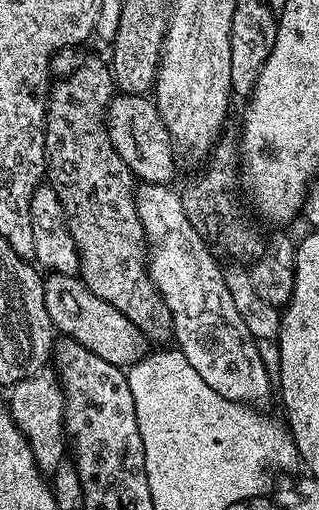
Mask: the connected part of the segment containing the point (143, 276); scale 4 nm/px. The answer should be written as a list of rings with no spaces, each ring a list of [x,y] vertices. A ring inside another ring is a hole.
[[[90,55],[83,59],[83,62],[78,66],[76,72],[53,83],[50,90],[49,103],[46,105],[45,116],[46,180],[53,188],[53,191],[56,192],[56,196],[59,197],[60,204],[64,208],[68,232],[72,232],[72,240],[78,249],[78,274],[83,284],[87,286],[93,294],[100,296],[100,300],[112,304],[112,308],[116,308],[124,316],[128,316],[128,320],[132,320],[132,324],[136,324],[136,328],[140,328],[140,332],[146,337],[147,343],[154,344],[154,342],[162,342],[158,344],[166,344],[169,343],[174,336],[172,312],[168,312],[168,304],[164,304],[160,292],[154,287],[154,282],[150,278],[146,237],[144,236],[144,228],[140,224],[140,216],[138,215],[138,209],[135,204],[136,179],[127,164],[124,163],[124,160],[120,159],[120,154],[112,148],[111,138],[108,136],[105,126],[106,109],[114,98],[115,93],[114,73],[109,63],[104,58],[100,59],[96,56],[90,57]]]

